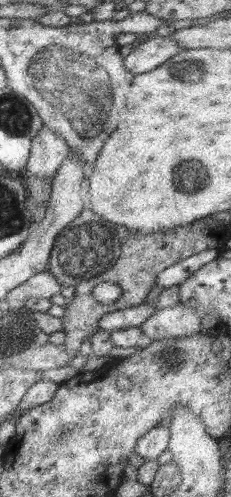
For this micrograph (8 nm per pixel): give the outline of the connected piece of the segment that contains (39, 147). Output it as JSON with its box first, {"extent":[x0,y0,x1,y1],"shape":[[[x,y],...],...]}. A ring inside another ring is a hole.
{"extent":[24,126,70,178],"shape":[[[44,126],[37,136],[32,137],[29,160],[24,168],[24,176],[53,178],[70,154],[70,146],[48,126]]]}

